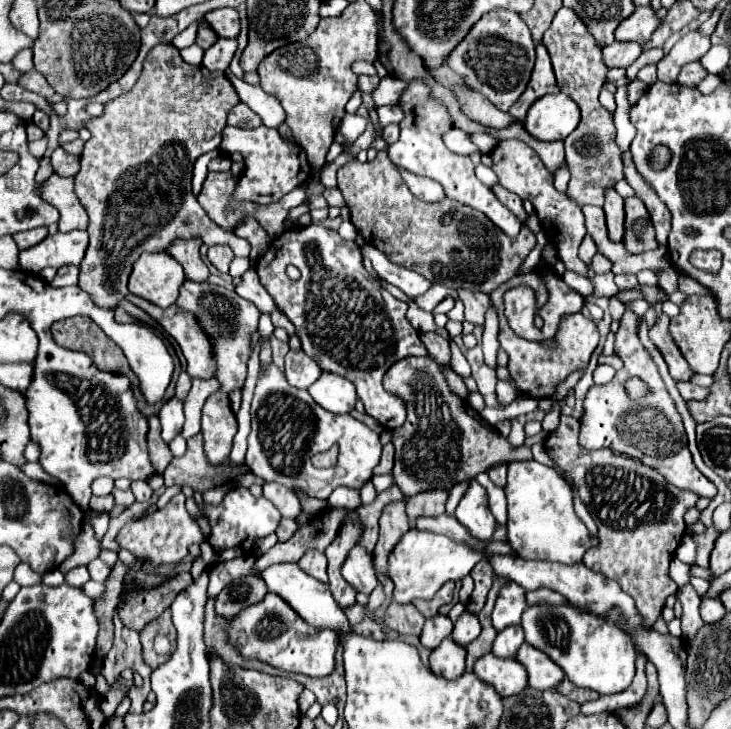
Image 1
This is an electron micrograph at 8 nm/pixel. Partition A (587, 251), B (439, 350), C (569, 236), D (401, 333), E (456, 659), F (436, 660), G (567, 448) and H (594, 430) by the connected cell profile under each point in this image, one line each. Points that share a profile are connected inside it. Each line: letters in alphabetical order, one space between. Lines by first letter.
A
B
C
D
E F
G
H

